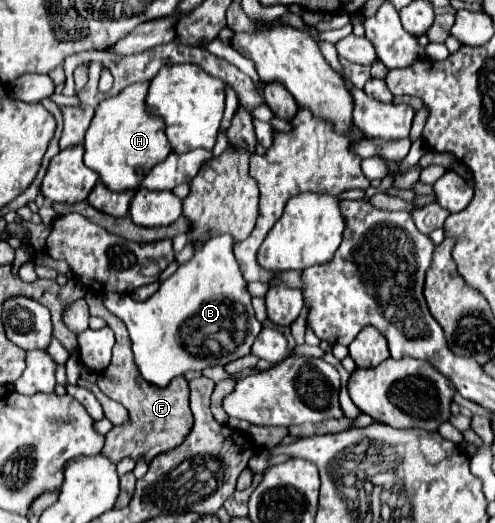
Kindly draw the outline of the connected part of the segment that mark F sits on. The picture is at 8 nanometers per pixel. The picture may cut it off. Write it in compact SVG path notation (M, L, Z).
M86 294L84 300L90 306L90 314L104 318L106 324L116 334L116 344L114 344L114 350L112 350L112 362L100 374L98 386L108 398L120 402L128 410L128 422L124 422L120 426L114 426L106 434L104 456L108 460L112 460L114 464L118 464L126 456L132 458L134 462L144 458L150 464L150 460L154 460L162 452L170 452L176 446L180 446L192 430L194 416L192 416L192 410L188 406L188 382L184 378L176 378L176 380L172 380L172 384L168 384L168 388L152 388L152 384L140 380L140 376L138 376L140 372L136 372L136 364L132 360L130 338L128 338L128 330L126 330L124 322L120 318L112 316L104 308L100 296Z

